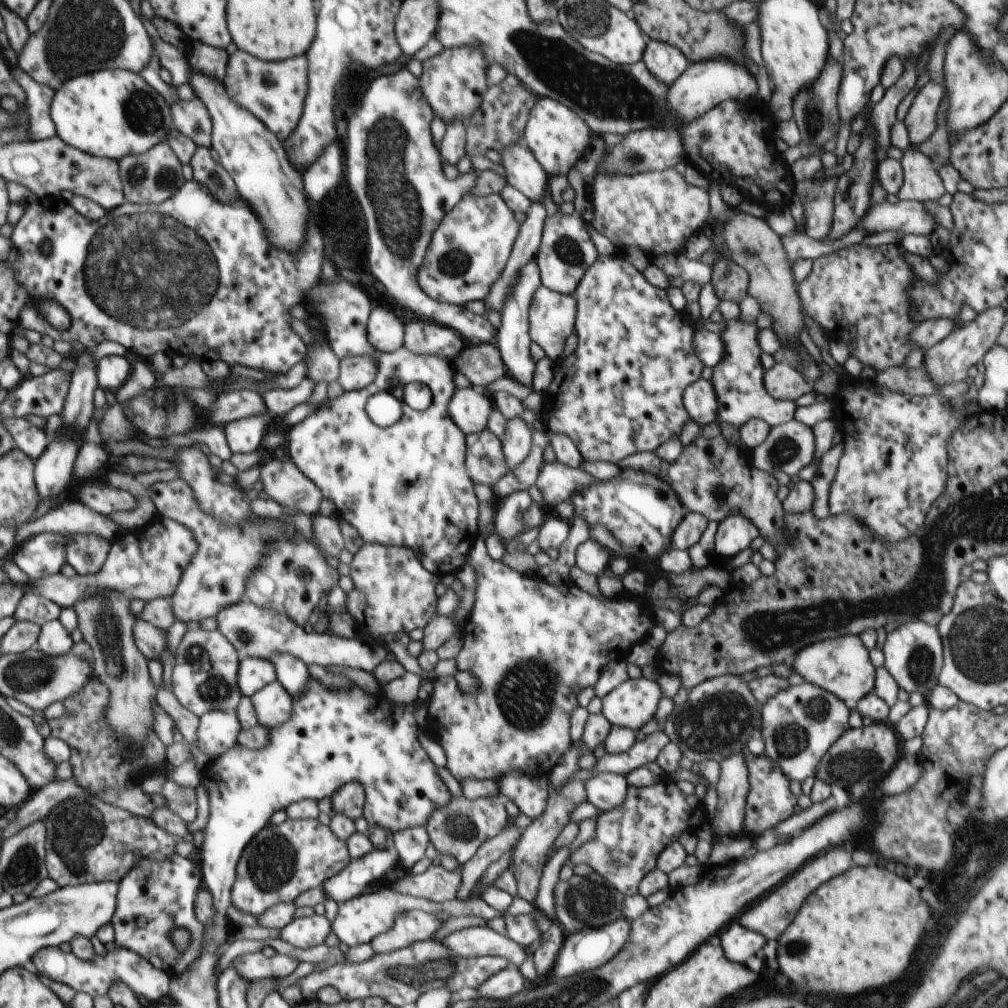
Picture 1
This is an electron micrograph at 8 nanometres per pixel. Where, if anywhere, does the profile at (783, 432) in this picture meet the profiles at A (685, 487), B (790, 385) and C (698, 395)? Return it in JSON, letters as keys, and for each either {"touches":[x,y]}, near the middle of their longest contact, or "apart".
{"A":{"touches":[758,467]},"B":"apart","C":"apart"}

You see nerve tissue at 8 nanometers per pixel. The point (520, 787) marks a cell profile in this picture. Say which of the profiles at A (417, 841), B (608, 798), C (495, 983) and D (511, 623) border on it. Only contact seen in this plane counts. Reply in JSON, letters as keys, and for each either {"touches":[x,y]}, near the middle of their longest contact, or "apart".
{"A":"apart","B":"apart","C":"apart","D":{"touches":[521,771]}}

